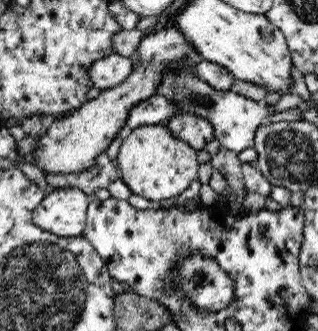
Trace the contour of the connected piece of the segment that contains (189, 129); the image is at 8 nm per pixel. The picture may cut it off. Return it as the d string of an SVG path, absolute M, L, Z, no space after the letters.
M177 115L160 126L165 126L174 137L186 141L196 151L214 139L214 129L198 116Z

